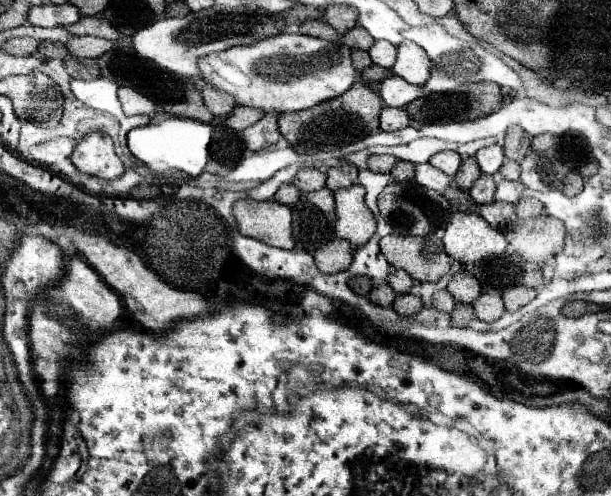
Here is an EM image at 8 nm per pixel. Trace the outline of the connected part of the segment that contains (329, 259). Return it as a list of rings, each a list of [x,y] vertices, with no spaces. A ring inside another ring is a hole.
[[[332,240],[314,252],[314,262],[324,274],[342,272],[352,262],[352,246],[346,240]]]

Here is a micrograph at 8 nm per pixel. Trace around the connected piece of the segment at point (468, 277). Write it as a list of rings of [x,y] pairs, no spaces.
[[[468,272],[454,274],[454,278],[448,282],[446,290],[454,296],[456,302],[462,302],[462,304],[472,304],[482,292],[480,282]]]

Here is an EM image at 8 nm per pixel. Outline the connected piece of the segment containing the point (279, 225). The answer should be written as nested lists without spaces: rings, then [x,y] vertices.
[[[250,198],[234,204],[234,218],[244,236],[274,248],[294,248],[290,208],[278,202],[254,202]]]

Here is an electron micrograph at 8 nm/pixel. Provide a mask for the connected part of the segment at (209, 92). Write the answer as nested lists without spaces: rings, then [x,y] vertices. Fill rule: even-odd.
[[[206,86],[202,90],[202,98],[204,98],[204,104],[208,106],[208,110],[214,116],[226,116],[234,108],[234,100],[228,94],[222,94],[220,90],[214,90],[214,86]]]

